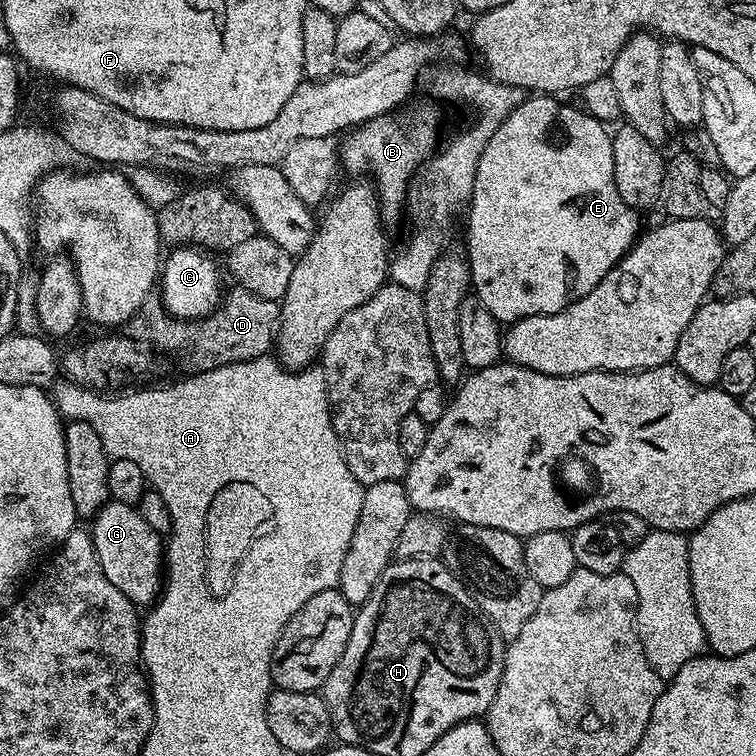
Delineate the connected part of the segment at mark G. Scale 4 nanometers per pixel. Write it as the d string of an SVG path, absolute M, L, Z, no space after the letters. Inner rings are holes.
M109 499L90 520L92 545L98 554L98 566L113 586L137 606L151 606L160 598L166 579L166 544L161 533L150 530L139 507Z

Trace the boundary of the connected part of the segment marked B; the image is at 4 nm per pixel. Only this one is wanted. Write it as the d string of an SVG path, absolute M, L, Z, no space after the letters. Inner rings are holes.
M416 108L404 119L402 124L396 124L395 115L383 115L375 120L366 121L359 127L354 127L343 137L338 148L338 160L348 172L353 172L353 177L360 178L363 172L369 172L373 176L374 187L378 197L380 215L385 221L401 219L406 208L406 197L408 195L408 181L411 180L416 169L437 151L436 144L436 114L430 108Z

